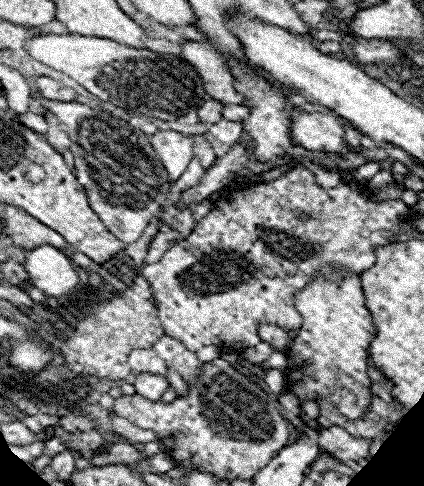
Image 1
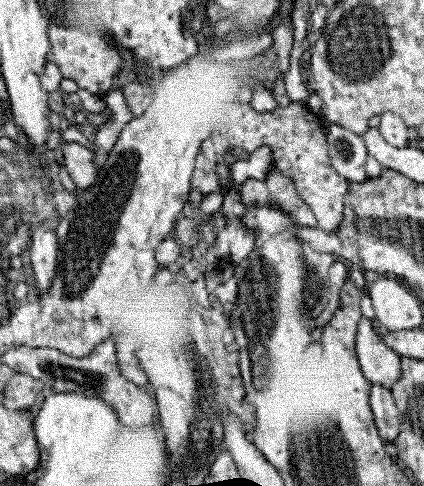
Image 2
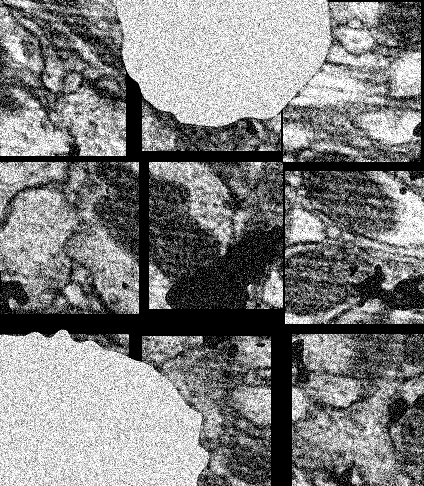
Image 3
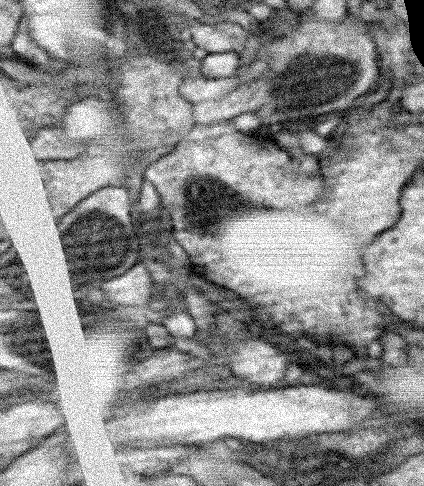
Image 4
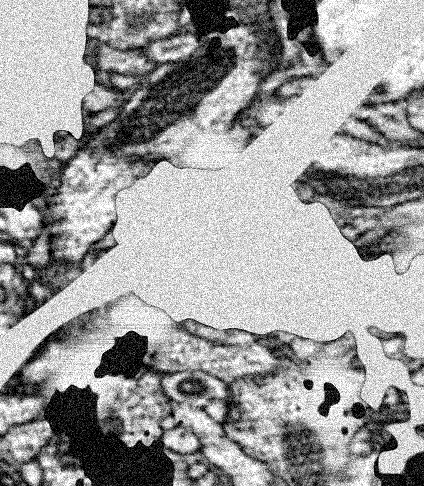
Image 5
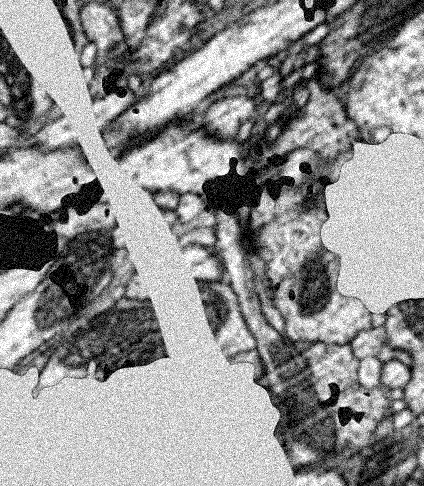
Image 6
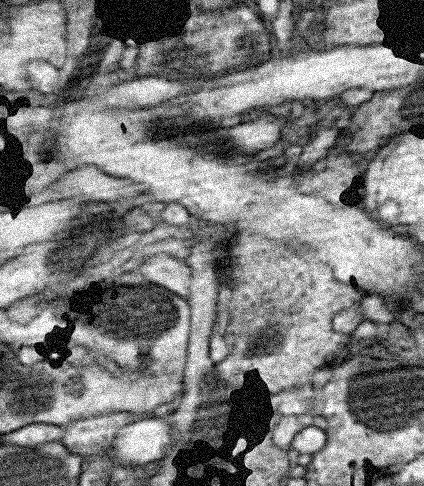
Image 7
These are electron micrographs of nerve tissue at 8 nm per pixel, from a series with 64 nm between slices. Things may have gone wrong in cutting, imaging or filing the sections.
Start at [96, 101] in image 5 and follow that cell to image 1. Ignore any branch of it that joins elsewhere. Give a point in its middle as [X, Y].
[318, 131]

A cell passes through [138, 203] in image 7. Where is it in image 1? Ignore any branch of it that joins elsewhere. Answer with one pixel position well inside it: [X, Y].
[238, 113]

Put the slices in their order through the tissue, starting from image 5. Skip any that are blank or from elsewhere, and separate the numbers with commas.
5, 2, 7, 6, 1, 4, 3

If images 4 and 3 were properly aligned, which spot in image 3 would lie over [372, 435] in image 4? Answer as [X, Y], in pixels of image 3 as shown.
[99, 0]

